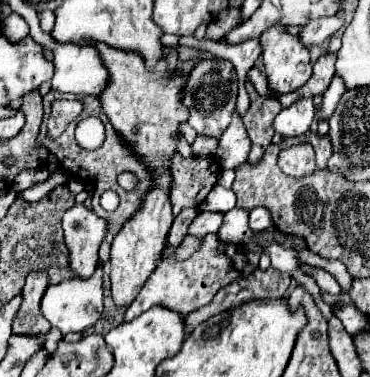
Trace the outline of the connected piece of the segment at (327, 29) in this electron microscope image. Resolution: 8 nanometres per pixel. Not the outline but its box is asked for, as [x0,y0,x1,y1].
[299,17,343,46]

